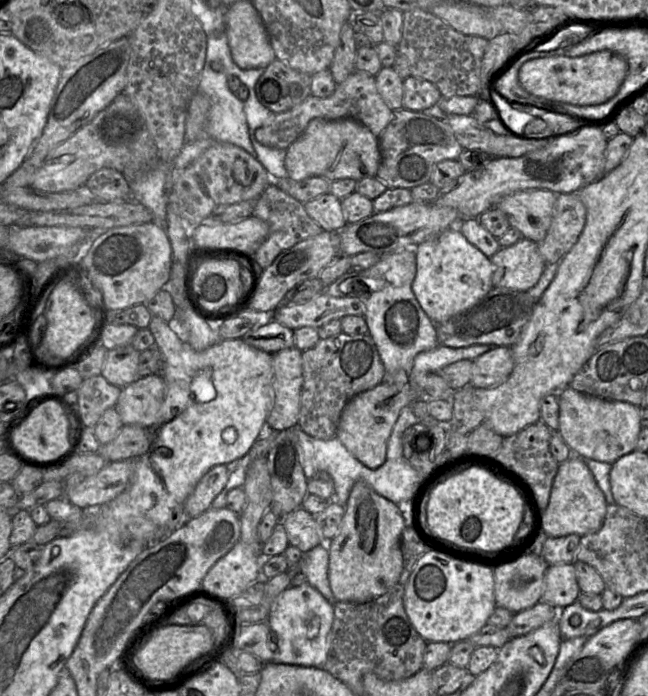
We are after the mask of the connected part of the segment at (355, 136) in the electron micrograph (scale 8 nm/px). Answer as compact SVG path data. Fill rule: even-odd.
M312 119L304 132L286 149L288 179L301 181L317 176L328 181L351 178L356 181L375 177L380 163L379 138L366 126L350 119Z

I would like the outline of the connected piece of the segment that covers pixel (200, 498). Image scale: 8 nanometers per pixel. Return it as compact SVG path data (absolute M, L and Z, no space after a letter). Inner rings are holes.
M226 465L214 466L200 479L184 502L189 520L211 508L213 500L223 490L227 481L228 469Z

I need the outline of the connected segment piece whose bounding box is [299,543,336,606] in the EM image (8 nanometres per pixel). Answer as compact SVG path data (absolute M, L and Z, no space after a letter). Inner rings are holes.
M322 543L303 554L299 562L299 571L305 575L307 583L334 606L336 600L330 588L328 569L329 553L327 543Z

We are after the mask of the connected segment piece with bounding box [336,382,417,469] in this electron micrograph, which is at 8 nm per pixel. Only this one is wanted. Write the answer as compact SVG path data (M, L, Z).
M384 382L354 396L344 407L336 437L364 466L377 469L386 460L388 439L401 409L417 400L417 385L413 389L406 383L402 388Z

